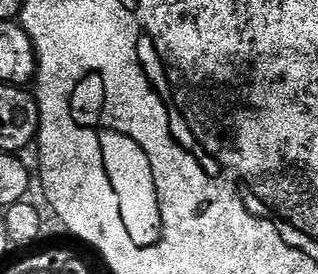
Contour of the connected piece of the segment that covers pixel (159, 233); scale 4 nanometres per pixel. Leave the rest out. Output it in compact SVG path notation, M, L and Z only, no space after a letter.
M100 120L100 128L96 128L96 148L100 148L100 168L104 168L100 176L108 180L108 188L112 188L112 196L116 196L116 212L120 212L124 236L128 236L124 256L128 256L128 252L160 248L168 228L164 228L164 204L160 204L160 184L154 182L152 156L138 146L132 132L116 128L116 120L112 120L112 124L104 124L104 120Z

